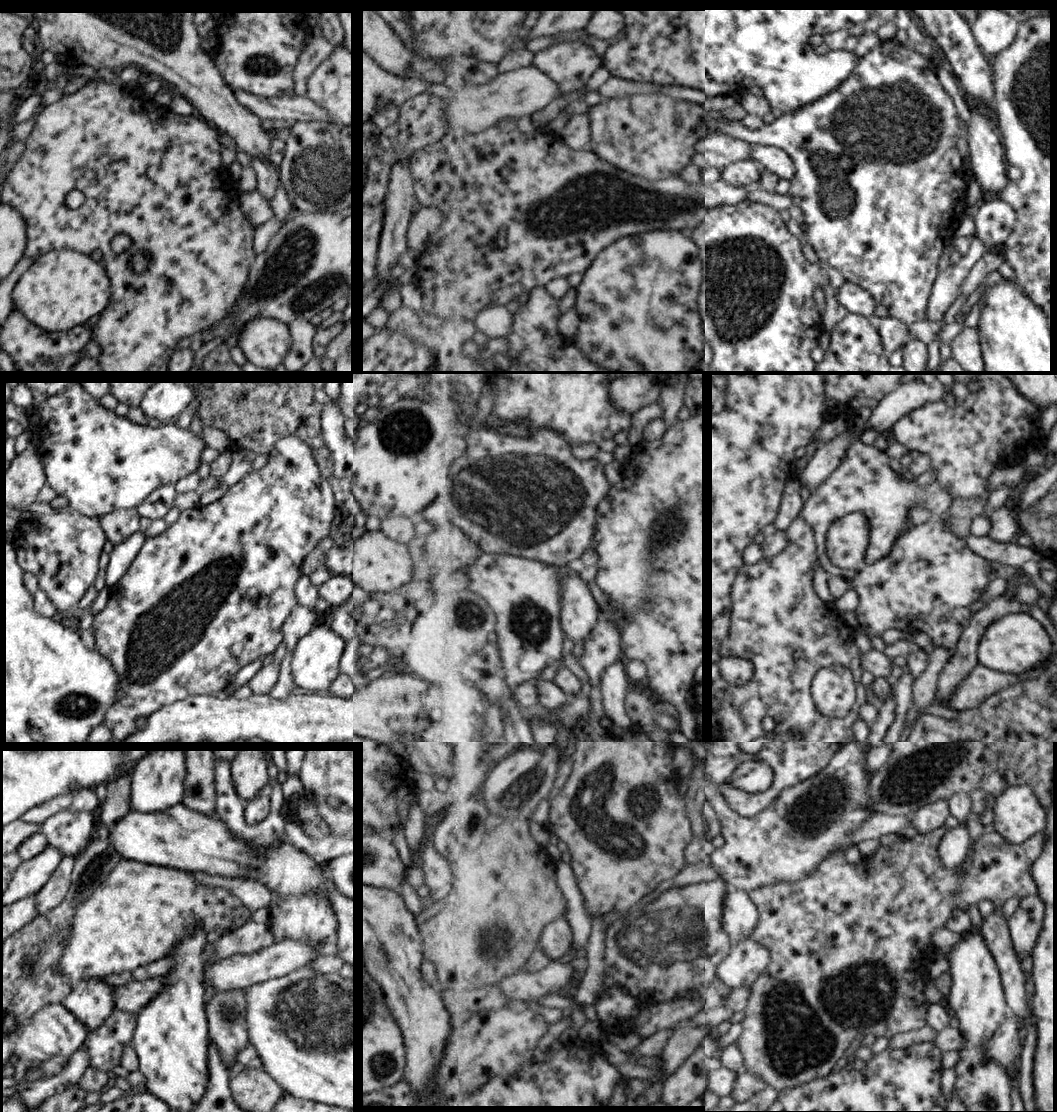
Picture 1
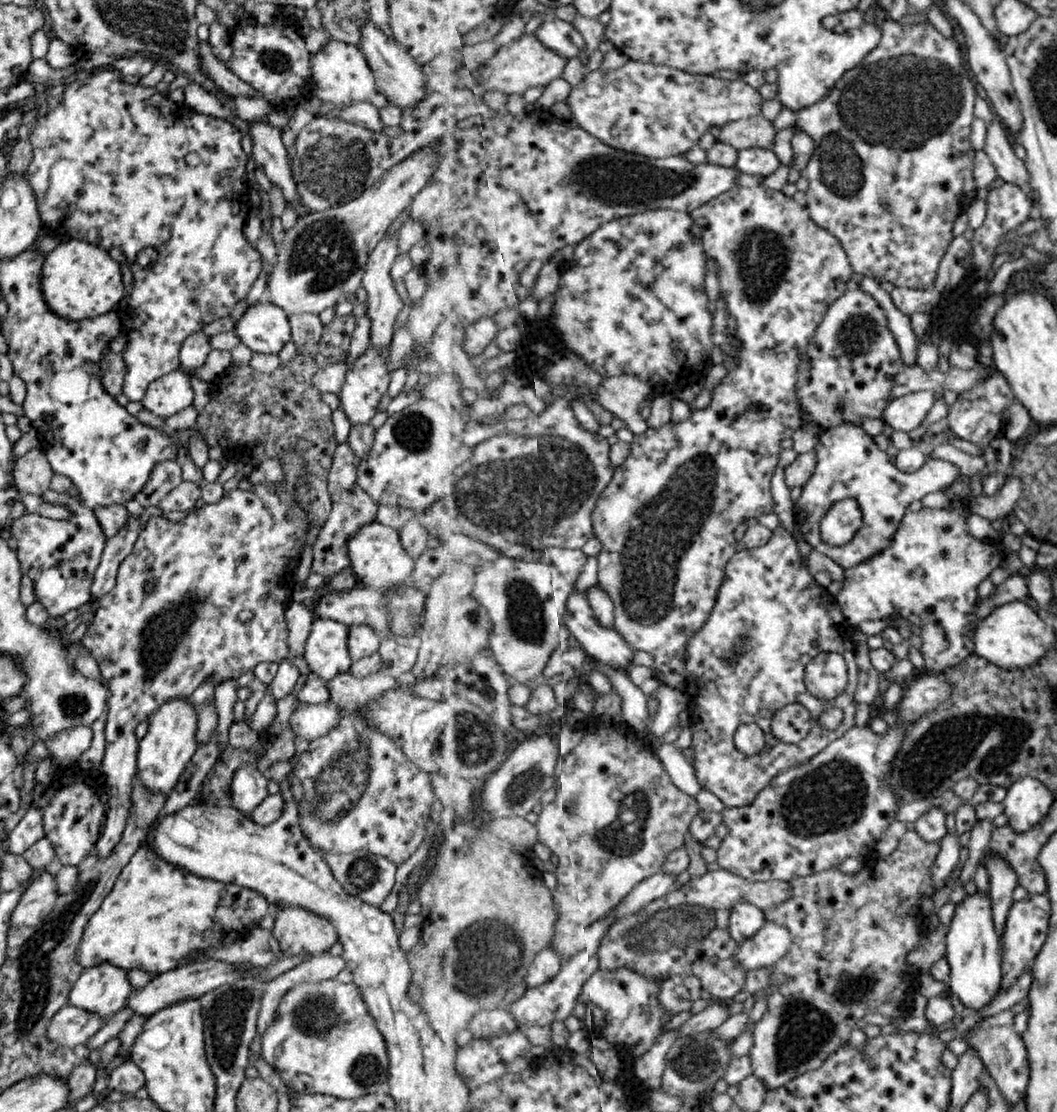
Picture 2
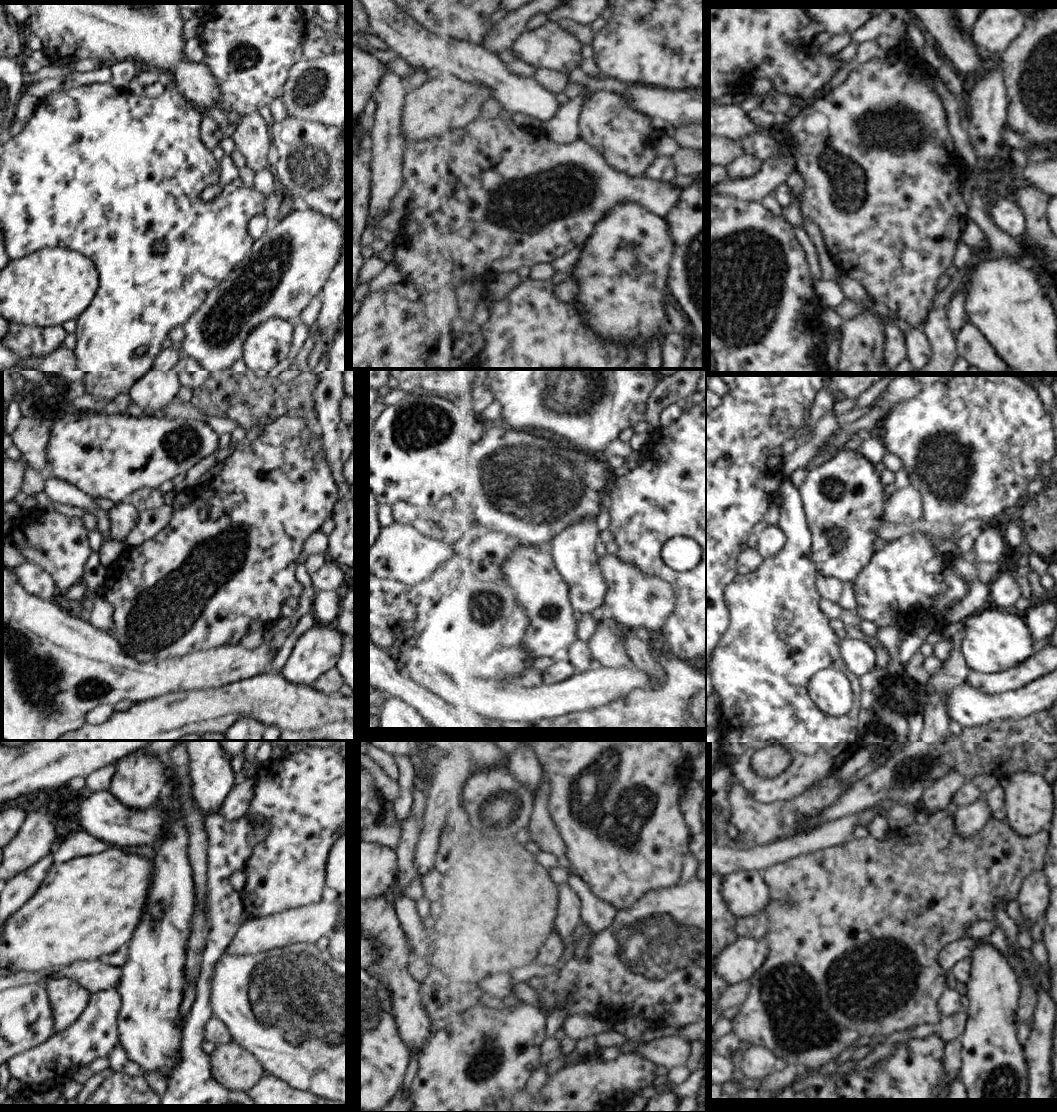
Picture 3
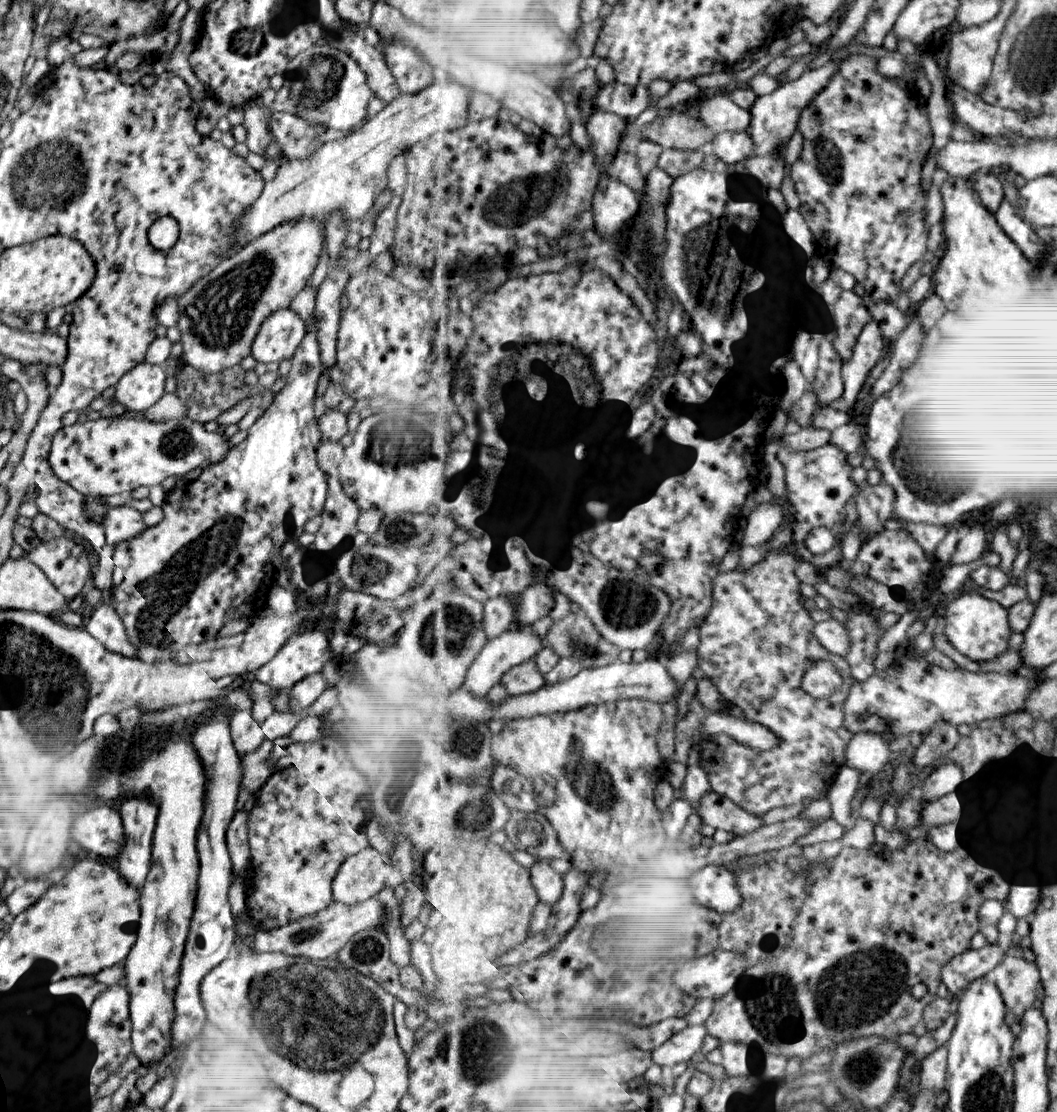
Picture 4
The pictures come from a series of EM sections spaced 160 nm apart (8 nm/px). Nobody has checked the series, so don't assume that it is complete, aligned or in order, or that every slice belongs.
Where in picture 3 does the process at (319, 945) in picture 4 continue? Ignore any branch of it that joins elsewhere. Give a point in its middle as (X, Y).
(307, 925)

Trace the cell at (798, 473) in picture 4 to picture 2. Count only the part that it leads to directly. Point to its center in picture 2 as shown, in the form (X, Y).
(851, 465)

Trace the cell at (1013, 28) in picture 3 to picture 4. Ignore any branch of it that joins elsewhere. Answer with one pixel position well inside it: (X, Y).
(982, 2)

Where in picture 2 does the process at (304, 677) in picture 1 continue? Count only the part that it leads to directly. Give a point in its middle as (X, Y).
(325, 654)

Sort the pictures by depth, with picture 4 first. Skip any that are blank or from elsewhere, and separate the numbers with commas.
4, 3, 1, 2

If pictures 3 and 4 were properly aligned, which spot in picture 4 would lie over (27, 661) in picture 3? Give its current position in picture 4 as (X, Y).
(30, 672)

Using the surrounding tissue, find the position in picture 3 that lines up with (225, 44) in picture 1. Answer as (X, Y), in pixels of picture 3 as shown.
(218, 37)

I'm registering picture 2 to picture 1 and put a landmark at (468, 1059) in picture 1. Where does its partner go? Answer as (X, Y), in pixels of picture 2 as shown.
(459, 1075)

